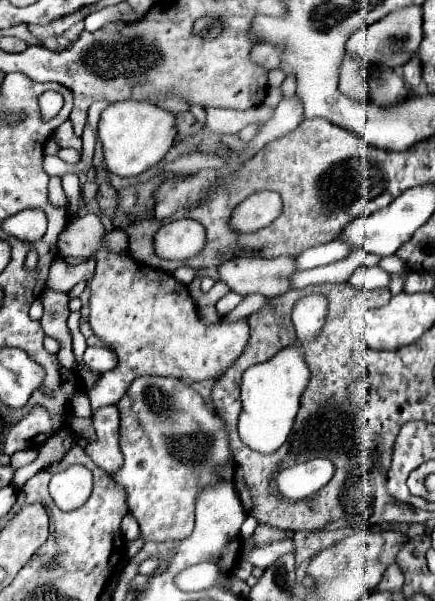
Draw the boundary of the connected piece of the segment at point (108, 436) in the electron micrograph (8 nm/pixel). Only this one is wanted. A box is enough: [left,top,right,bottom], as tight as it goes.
[84,405,123,475]

